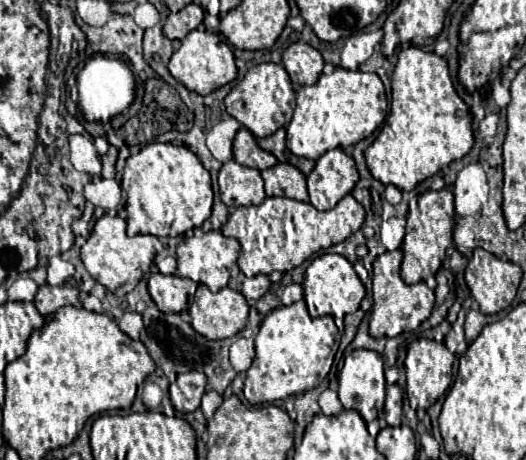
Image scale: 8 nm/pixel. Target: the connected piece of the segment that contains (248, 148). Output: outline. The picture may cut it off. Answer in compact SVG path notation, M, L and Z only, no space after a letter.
M241 128L233 140L233 158L239 164L257 170L265 170L277 164L277 158L271 152L257 146L255 136L247 128Z

